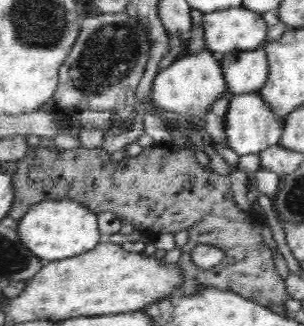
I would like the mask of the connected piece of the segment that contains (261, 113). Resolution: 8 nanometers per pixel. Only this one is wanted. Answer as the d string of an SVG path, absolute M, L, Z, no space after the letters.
M257 91L232 94L226 114L226 146L239 156L259 153L265 148L278 145L285 131L285 118L270 107Z

